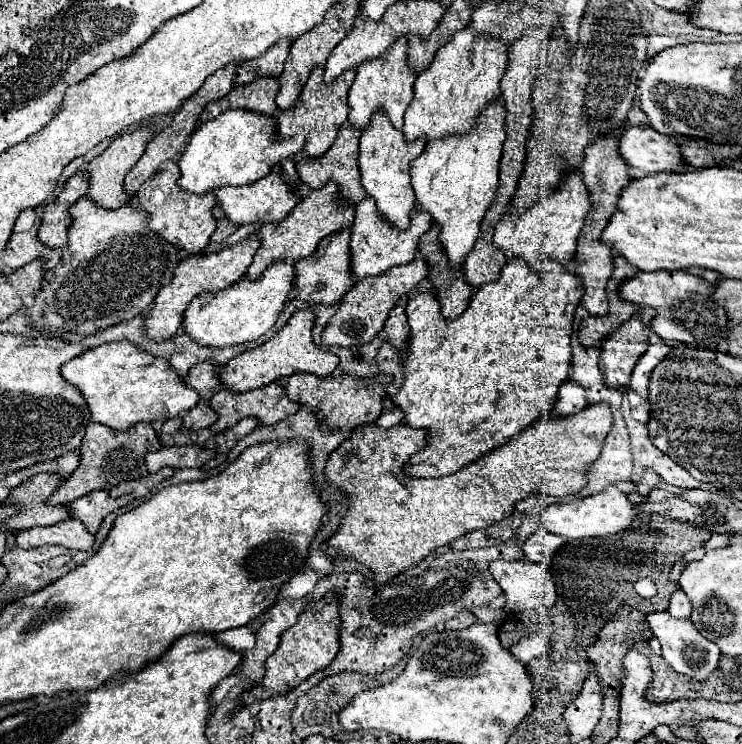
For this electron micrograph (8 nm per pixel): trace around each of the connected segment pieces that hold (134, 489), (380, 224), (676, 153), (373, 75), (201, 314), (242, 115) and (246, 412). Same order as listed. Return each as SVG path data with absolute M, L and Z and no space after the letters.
M164 467L164 469L160 469L158 473L146 473L146 475L142 475L140 479L130 479L130 481L124 481L124 483L120 483L120 487L112 487L110 489L110 495L112 497L120 497L120 495L134 495L134 497L144 497L144 495L148 495L160 481L164 481L164 479L168 479L168 477L172 477L174 475L174 469L170 469L170 467Z
M366 197L364 201L360 201L356 205L356 219L352 225L352 241L350 241L352 273L356 279L362 279L366 275L380 275L386 269L390 269L394 265L404 265L416 257L420 237L430 229L432 215L428 215L426 211L420 211L418 207L414 207L414 211L410 215L412 215L410 227L406 231L400 231L378 213L376 201L372 197Z
M626 125L618 139L618 149L630 167L646 175L662 171L684 173L690 169L680 153L680 141L648 127Z
M398 37L394 41L394 45L390 49L386 49L380 57L372 59L372 61L362 61L358 65L356 79L348 91L348 103L352 107L352 113L348 117L350 123L358 129L364 129L370 123L370 115L374 115L378 111L378 107L382 107L386 111L386 115L390 117L392 125L396 129L400 129L406 107L410 105L410 101L414 97L414 81L416 81L416 75L408 67L408 39Z
M294 259L276 261L268 265L262 277L256 281L242 277L240 281L232 283L222 291L196 295L184 313L184 329L200 345L226 347L256 341L276 323L292 289L294 289Z
M228 109L212 121L202 123L186 151L180 155L180 181L178 185L188 193L206 193L222 185L248 185L268 175L274 165L288 157L294 157L304 147L306 133L298 133L288 139L278 137L276 119L258 111Z
M268 383L260 389L252 389L252 391L246 391L246 393L232 393L228 389L222 389L218 391L210 400L212 409L218 413L218 421L216 421L211 427L213 433L220 433L232 425L236 425L240 419L244 417L258 417L260 423L264 425L274 425L282 419L286 419L288 415L296 413L300 409L298 403L290 401L286 397L286 389L278 383Z

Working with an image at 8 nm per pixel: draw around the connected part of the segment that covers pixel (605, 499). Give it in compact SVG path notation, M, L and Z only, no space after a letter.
M616 485L606 487L600 495L590 495L576 499L572 503L554 503L540 513L542 529L566 539L584 539L584 537L608 537L630 527L634 519L634 509L628 497L616 489Z

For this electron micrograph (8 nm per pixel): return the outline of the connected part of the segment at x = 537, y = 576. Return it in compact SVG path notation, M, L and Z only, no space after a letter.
M528 559L520 561L494 561L490 567L490 573L494 581L502 587L506 605L504 611L526 611L526 609L542 609L542 607L552 607L556 603L556 585L547 565L543 563L532 563Z

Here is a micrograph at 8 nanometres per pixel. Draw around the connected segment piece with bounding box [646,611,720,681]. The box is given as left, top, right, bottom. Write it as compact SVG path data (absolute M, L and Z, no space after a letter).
M654 611L654 613L646 613L646 623L650 625L654 637L662 645L662 657L666 659L666 663L674 671L702 681L702 679L706 679L718 667L720 649L716 647L716 643L704 639L688 617L686 619L676 619L668 611L658 611L658 613Z

